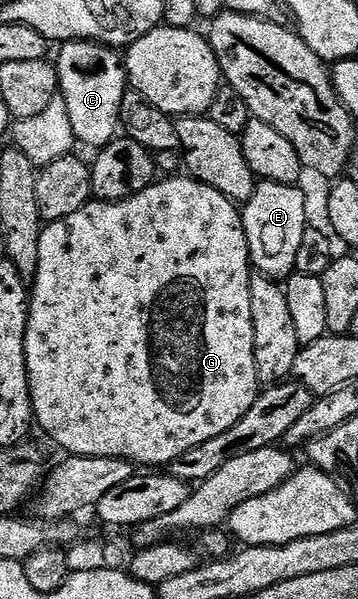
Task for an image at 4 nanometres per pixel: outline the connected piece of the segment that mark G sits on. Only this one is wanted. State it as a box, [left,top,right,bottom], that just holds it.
[25,176,261,468]

